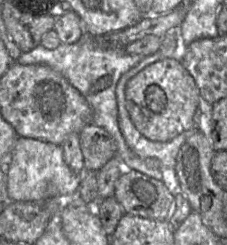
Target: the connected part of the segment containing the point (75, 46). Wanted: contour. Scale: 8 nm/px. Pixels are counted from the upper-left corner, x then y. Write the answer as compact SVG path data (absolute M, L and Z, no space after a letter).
M84 31L84 35L75 43L61 43L55 49L38 45L30 51L22 52L16 60L22 65L44 64L63 75L87 100L93 111L92 123L107 130L115 139L118 154L131 169L150 177L162 180L161 161L157 158L142 159L128 146L118 122L118 104L116 87L121 76L139 64L145 56L129 54L125 48L100 46L95 36Z

